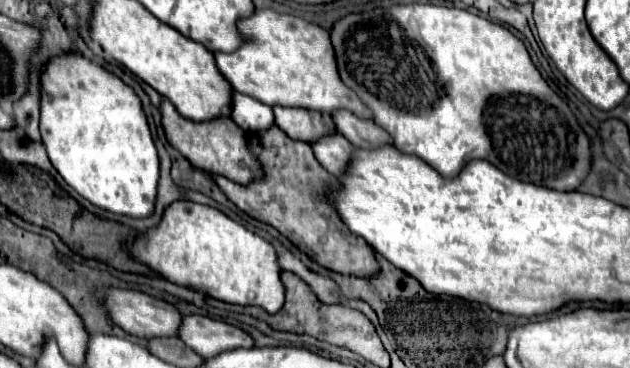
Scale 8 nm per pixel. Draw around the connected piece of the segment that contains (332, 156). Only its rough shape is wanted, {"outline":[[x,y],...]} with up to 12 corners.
{"outline":[[337,131],[311,143],[317,161],[343,175],[353,145]]}

